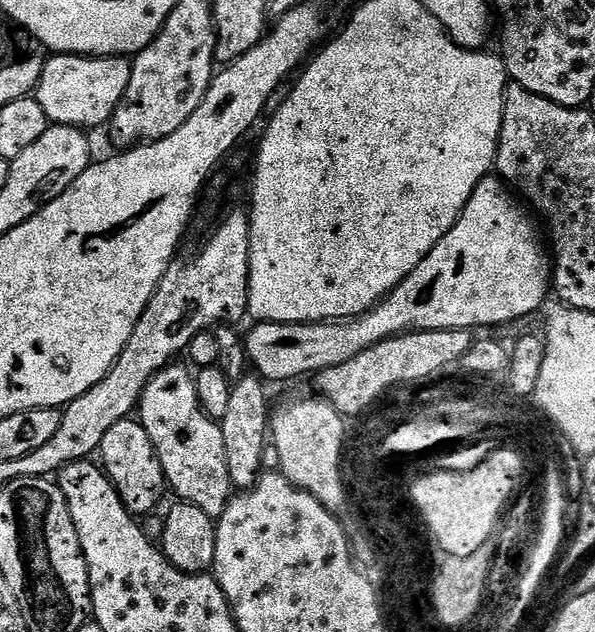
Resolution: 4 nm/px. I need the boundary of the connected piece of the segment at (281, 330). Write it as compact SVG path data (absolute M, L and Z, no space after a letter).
M496 175L484 176L475 186L467 206L459 214L455 226L407 274L405 281L395 291L389 293L375 308L362 316L350 318L344 322L326 322L323 324L263 324L254 323L249 337L245 340L245 352L254 364L256 375L266 382L272 380L297 380L300 376L312 377L331 366L351 362L367 349L375 347L390 336L399 336L406 332L426 332L427 330L478 330L489 328L492 324L509 324L512 320L521 320L532 312L542 311L541 303L545 295L550 295L553 269L551 256L541 245L537 237L537 228L529 221L530 213L521 209L522 201L511 191L508 184Z

